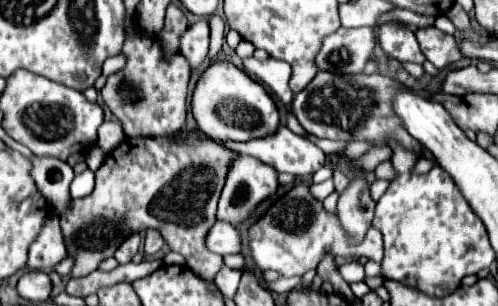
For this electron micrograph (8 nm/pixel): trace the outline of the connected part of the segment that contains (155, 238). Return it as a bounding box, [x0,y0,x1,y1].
[145,229,165,255]

